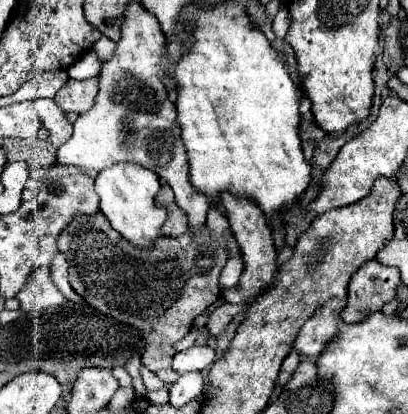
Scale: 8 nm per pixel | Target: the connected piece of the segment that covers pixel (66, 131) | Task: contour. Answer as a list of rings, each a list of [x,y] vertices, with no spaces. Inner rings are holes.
[[[36,100],[34,108],[40,110],[40,120],[48,130],[48,142],[58,150],[72,136],[72,124],[68,122],[66,114],[54,104],[54,100]]]

